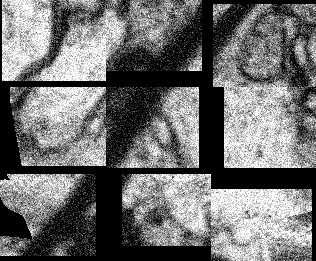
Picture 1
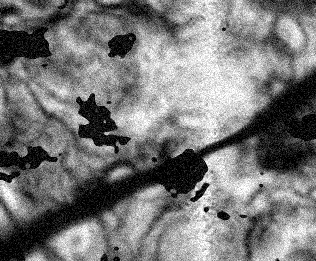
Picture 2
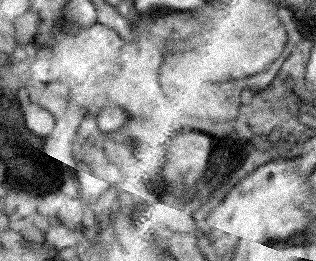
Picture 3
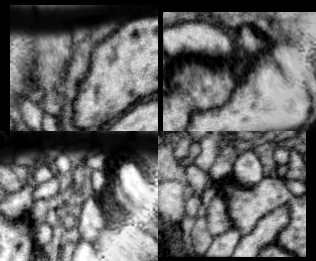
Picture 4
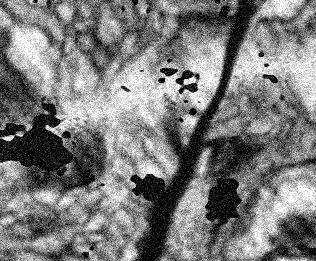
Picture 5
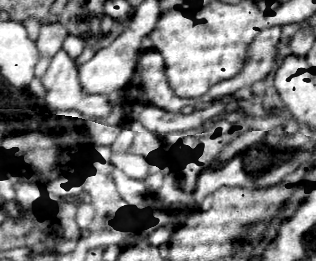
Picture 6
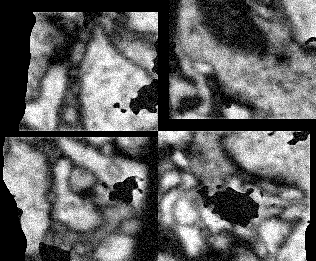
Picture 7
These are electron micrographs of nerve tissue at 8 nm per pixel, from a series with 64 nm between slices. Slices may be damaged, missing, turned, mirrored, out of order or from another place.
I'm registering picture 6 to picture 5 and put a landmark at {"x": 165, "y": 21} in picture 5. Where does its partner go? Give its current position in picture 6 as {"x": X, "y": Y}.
{"x": 143, "y": 13}

